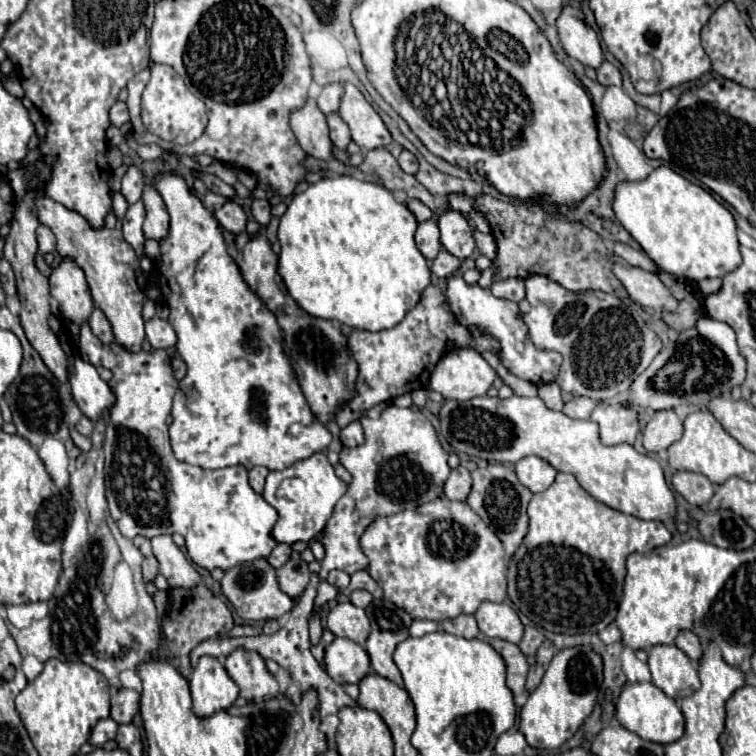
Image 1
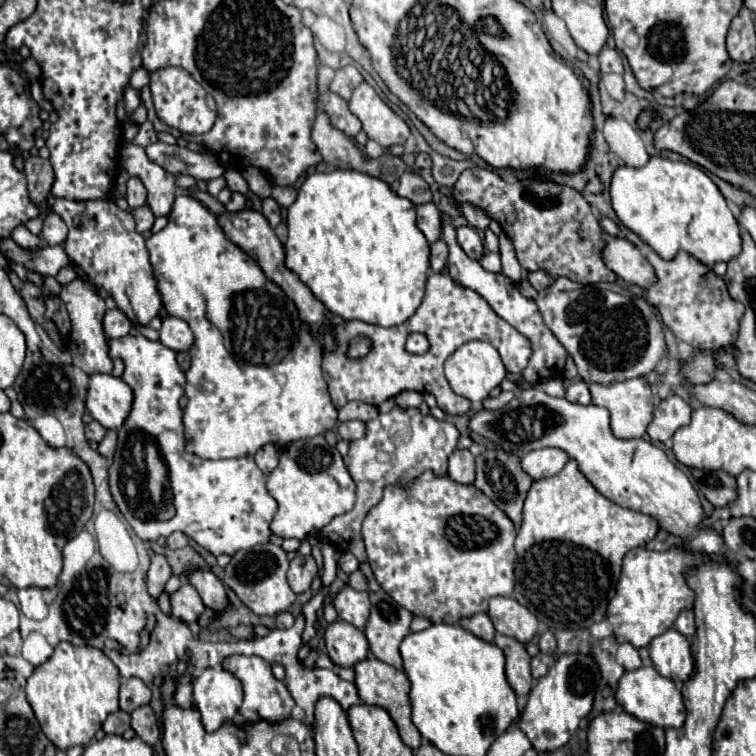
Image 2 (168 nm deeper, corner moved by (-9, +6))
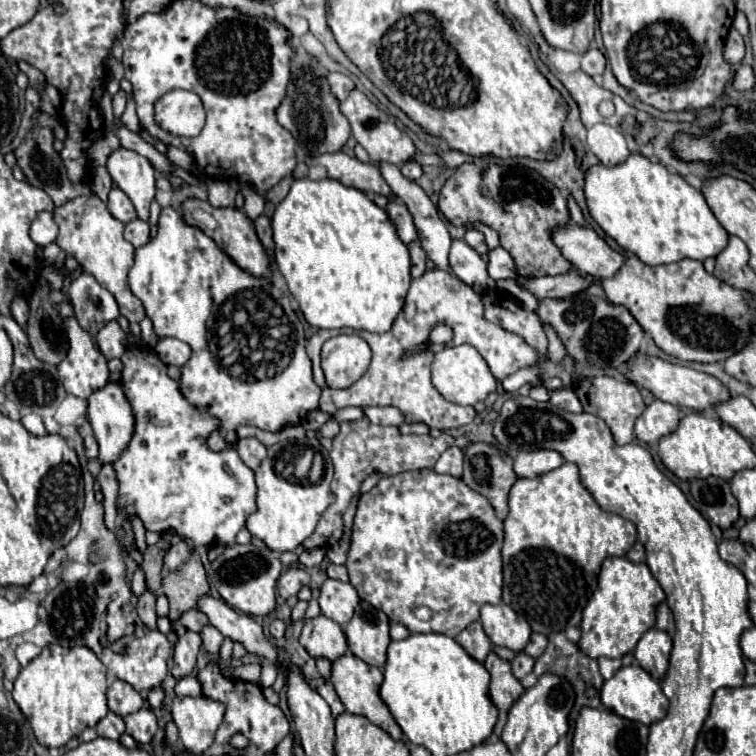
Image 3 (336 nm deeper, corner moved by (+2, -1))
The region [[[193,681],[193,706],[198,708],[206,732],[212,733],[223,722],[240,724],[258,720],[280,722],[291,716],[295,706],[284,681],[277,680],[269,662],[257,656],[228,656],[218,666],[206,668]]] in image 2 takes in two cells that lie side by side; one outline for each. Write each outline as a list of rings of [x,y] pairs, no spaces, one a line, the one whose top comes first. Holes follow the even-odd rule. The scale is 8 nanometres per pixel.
[[[233,655],[223,660],[222,665],[242,682],[243,701],[238,713],[232,718],[233,723],[240,724],[258,720],[280,722],[291,716],[291,710],[295,706],[294,698],[292,694],[289,694],[285,682],[275,678],[269,662],[257,656]]]
[[[223,665],[206,668],[193,681],[193,706],[198,708],[206,732],[232,721],[243,701],[242,682]]]

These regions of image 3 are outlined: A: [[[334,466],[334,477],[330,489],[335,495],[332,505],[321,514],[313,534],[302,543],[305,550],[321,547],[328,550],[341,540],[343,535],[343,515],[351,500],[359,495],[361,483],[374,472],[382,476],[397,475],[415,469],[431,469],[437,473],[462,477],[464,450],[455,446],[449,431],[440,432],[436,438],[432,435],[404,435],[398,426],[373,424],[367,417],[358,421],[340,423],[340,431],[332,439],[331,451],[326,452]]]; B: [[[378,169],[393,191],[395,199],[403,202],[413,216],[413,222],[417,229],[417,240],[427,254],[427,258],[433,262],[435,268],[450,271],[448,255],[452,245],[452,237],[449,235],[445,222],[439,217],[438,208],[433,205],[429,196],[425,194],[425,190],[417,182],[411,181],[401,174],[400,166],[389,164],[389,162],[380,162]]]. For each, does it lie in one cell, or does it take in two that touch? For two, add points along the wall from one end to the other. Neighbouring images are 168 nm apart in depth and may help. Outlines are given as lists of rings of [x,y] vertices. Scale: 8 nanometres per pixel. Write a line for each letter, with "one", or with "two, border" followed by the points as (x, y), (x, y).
A: two, border (454, 444), (450, 445), (437, 458), (433, 467)
B: one

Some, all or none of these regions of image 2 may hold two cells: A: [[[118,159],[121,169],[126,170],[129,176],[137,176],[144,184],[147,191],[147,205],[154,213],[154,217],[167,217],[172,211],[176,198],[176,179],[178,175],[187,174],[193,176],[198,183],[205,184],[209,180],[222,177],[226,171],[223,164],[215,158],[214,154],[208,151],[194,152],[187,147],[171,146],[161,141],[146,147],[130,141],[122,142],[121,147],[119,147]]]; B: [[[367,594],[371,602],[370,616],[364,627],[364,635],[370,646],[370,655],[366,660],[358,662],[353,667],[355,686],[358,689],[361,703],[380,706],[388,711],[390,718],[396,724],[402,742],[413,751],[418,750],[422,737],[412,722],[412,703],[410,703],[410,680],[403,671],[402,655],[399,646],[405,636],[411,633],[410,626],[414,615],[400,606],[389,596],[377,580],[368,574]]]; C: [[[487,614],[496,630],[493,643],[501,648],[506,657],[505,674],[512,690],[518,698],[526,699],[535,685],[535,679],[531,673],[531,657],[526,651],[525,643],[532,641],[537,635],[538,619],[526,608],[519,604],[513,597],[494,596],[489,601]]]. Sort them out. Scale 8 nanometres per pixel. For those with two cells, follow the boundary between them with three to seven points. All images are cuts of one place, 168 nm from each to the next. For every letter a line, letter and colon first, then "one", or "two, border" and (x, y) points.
A: two, border (145, 147), (144, 150), (147, 157), (176, 176)
B: two, border (370, 654), (398, 669), (402, 669)
C: two, border (497, 633), (515, 637), (524, 643)

